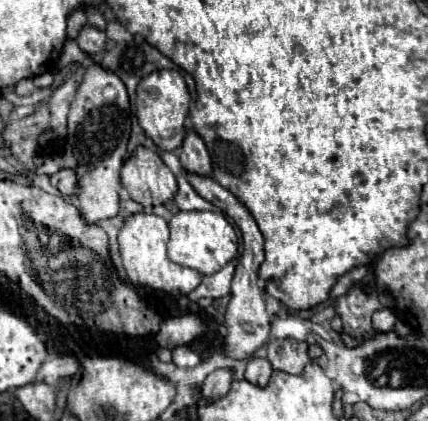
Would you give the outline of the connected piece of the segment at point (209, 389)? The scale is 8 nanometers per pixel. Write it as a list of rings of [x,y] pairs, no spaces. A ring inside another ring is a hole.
[[[216,369],[206,377],[202,385],[202,395],[206,399],[220,399],[230,391],[230,385],[232,385],[232,369]]]

